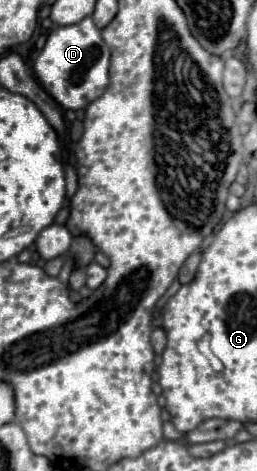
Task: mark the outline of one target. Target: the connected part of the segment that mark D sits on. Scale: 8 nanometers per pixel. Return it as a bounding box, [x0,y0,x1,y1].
[33,18,109,110]

